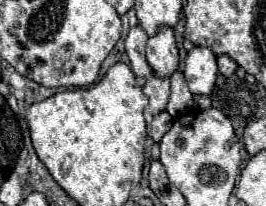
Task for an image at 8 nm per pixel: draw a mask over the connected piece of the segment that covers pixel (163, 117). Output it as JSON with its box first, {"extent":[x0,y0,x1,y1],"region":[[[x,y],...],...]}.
{"extent":[149,112,173,144],"region":[[[167,112],[157,114],[157,116],[153,118],[153,122],[151,122],[151,128],[149,128],[151,140],[153,140],[155,144],[159,144],[161,138],[163,138],[163,134],[171,128],[171,124],[173,124],[173,120],[171,120],[171,116],[169,116]]]}

